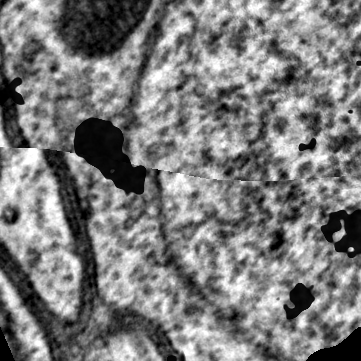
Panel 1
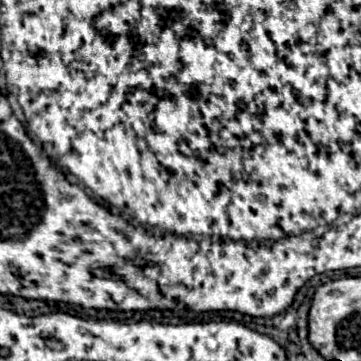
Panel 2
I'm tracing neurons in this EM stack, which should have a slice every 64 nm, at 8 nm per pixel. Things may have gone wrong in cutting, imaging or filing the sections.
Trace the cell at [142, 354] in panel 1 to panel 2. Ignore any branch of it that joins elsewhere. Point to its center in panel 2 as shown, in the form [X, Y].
[352, 318]

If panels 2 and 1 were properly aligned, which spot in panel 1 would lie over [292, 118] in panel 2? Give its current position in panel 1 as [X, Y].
[301, 244]

